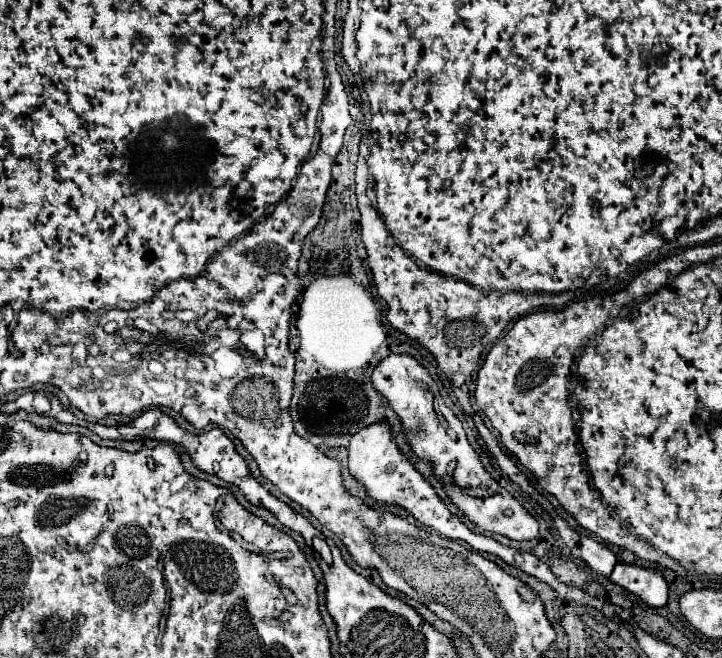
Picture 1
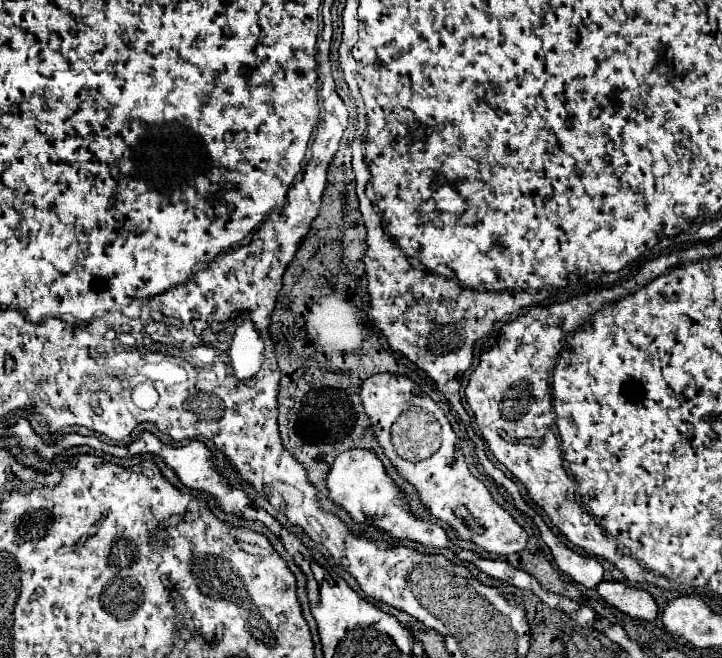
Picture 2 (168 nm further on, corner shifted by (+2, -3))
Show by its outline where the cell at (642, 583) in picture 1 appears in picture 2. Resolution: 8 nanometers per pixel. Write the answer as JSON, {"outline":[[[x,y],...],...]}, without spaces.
{"outline":[[[603,581],[603,583],[599,583],[597,593],[605,603],[613,605],[615,609],[619,609],[621,613],[625,613],[633,619],[653,621],[657,617],[657,603],[647,591],[633,589],[625,583]]]}

